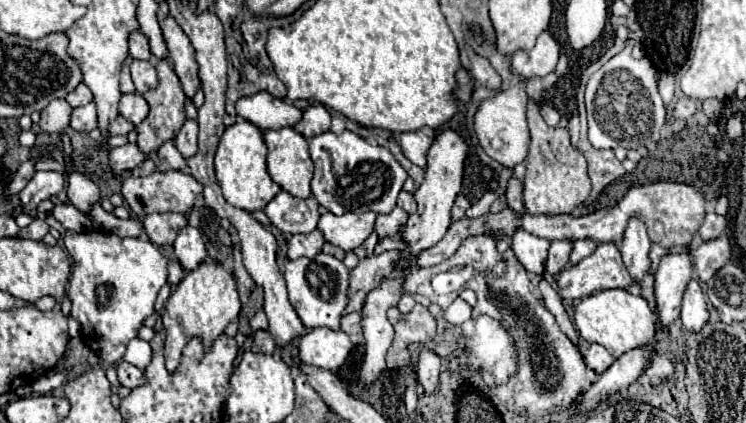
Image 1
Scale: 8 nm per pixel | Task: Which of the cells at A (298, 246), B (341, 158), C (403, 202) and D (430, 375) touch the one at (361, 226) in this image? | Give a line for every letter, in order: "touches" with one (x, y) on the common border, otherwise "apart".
A: touches (322, 233)
B: touches (353, 212)
C: apart
D: apart

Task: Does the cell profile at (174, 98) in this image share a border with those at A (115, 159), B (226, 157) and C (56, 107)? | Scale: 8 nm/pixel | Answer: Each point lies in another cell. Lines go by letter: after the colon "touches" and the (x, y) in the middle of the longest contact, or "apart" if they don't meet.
A: touches (141, 151)
B: apart
C: apart

